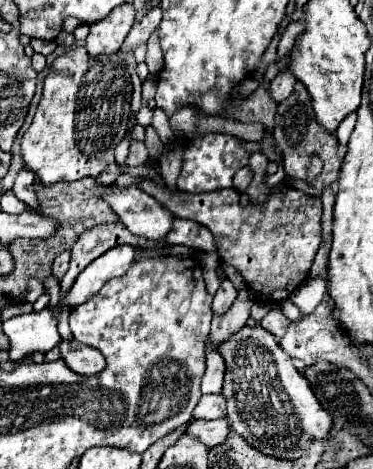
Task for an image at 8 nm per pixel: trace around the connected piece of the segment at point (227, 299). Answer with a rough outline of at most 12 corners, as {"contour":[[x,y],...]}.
{"contour":[[223,279],[213,297],[213,311],[225,313],[237,297],[237,289]]}

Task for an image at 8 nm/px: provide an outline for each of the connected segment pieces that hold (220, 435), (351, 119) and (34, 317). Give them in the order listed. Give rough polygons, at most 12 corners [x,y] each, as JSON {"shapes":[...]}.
{"shapes":[[[189,421],[185,433],[213,447],[225,441],[229,423]],[[355,113],[339,123],[335,135],[341,147],[347,145],[355,127]],[[49,309],[5,321],[11,361],[61,341]]]}

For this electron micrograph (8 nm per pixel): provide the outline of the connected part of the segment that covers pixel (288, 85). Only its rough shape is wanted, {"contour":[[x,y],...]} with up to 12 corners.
{"contour":[[287,69],[269,83],[267,93],[275,103],[287,99],[295,77]]}

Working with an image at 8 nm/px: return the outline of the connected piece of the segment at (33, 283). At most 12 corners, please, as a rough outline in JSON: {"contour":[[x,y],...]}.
{"contour":[[37,279],[27,283],[27,301],[35,303],[45,289]]}

